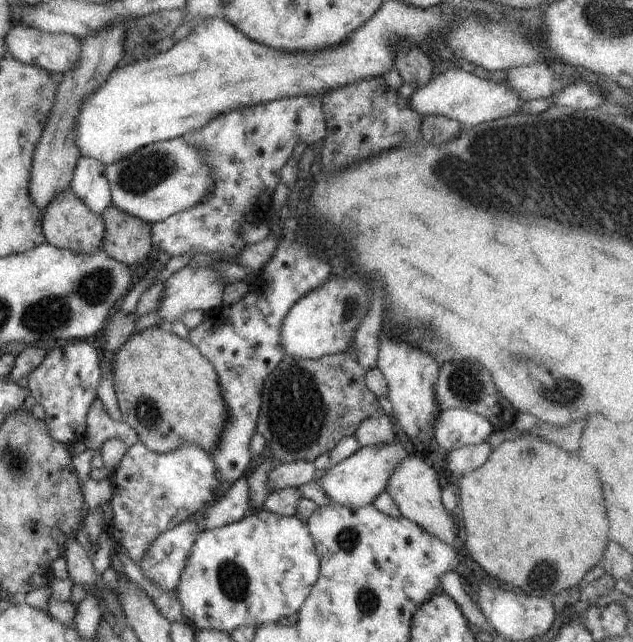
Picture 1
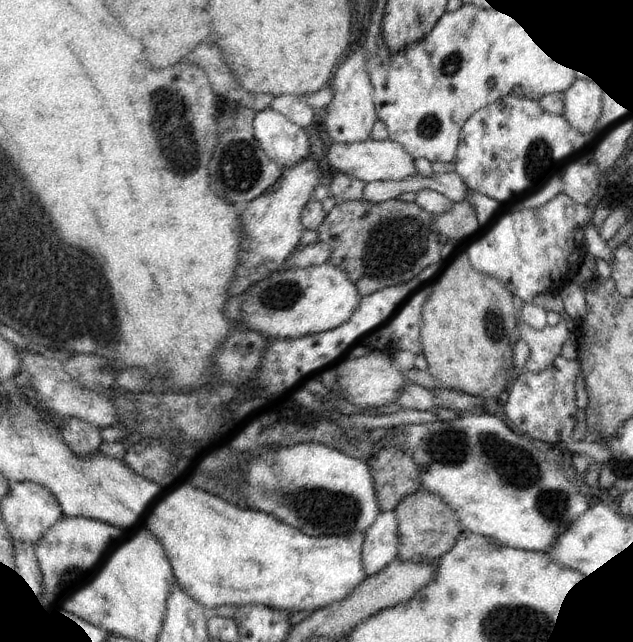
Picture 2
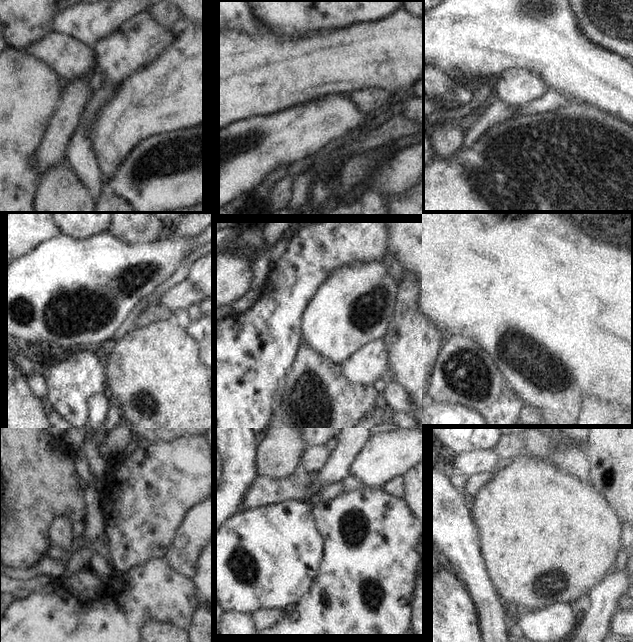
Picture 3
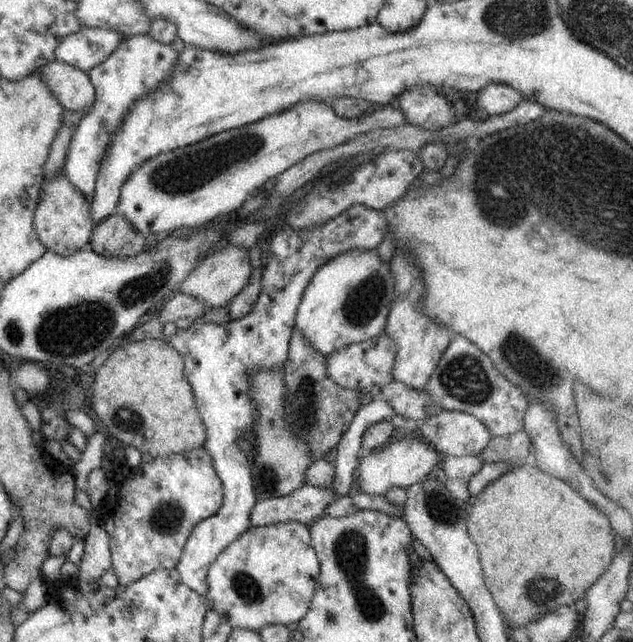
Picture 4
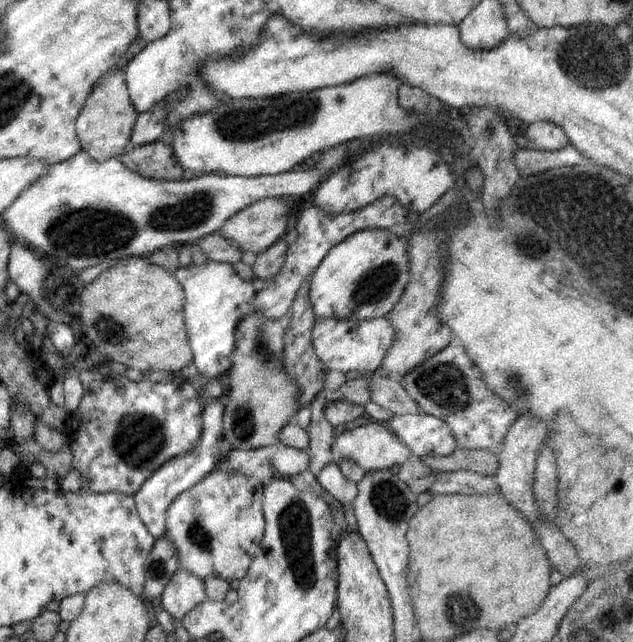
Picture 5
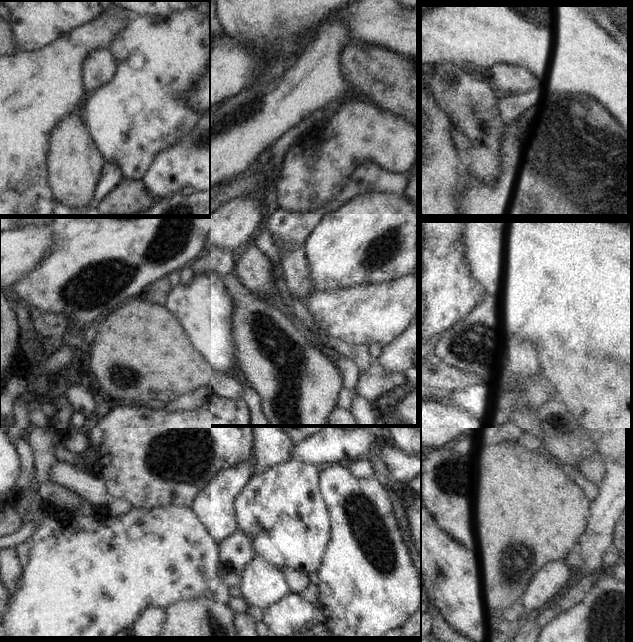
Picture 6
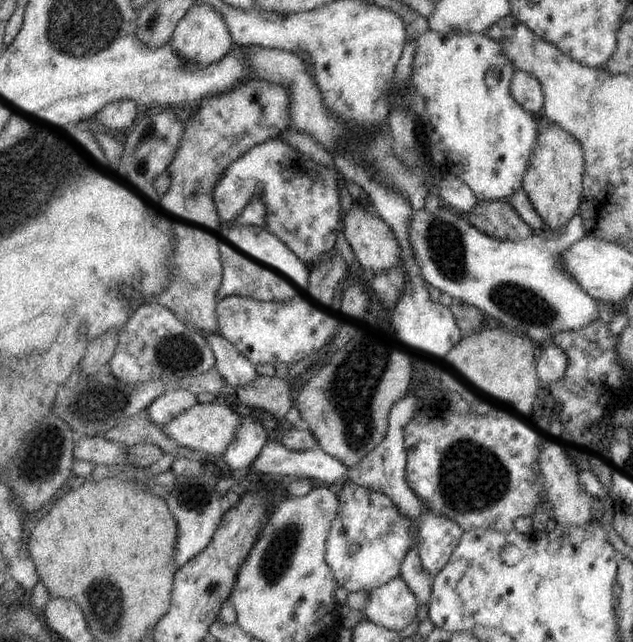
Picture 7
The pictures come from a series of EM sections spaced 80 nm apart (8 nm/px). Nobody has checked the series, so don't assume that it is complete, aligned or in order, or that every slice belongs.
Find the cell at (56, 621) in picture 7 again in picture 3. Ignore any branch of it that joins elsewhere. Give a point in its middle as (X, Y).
(550, 625)

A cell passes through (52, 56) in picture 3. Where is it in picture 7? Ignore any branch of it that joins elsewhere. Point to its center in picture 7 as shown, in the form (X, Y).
(525, 89)

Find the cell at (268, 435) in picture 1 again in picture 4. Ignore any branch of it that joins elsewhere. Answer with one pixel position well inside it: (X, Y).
(317, 411)

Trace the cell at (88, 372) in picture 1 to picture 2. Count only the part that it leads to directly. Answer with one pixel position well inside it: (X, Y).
(545, 408)

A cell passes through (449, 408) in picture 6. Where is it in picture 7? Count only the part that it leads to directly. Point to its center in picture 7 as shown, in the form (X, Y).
(211, 427)

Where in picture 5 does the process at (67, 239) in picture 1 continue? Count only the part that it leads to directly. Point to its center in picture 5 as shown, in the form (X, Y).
(107, 117)

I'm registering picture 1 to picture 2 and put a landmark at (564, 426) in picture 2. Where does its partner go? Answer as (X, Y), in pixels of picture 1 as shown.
(41, 379)

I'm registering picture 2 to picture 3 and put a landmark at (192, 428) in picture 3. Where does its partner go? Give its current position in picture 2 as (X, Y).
(467, 273)

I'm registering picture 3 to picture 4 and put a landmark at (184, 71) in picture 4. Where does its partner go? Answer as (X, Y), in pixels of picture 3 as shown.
(190, 50)

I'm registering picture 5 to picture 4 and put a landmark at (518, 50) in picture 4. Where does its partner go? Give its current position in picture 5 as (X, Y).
(583, 93)

